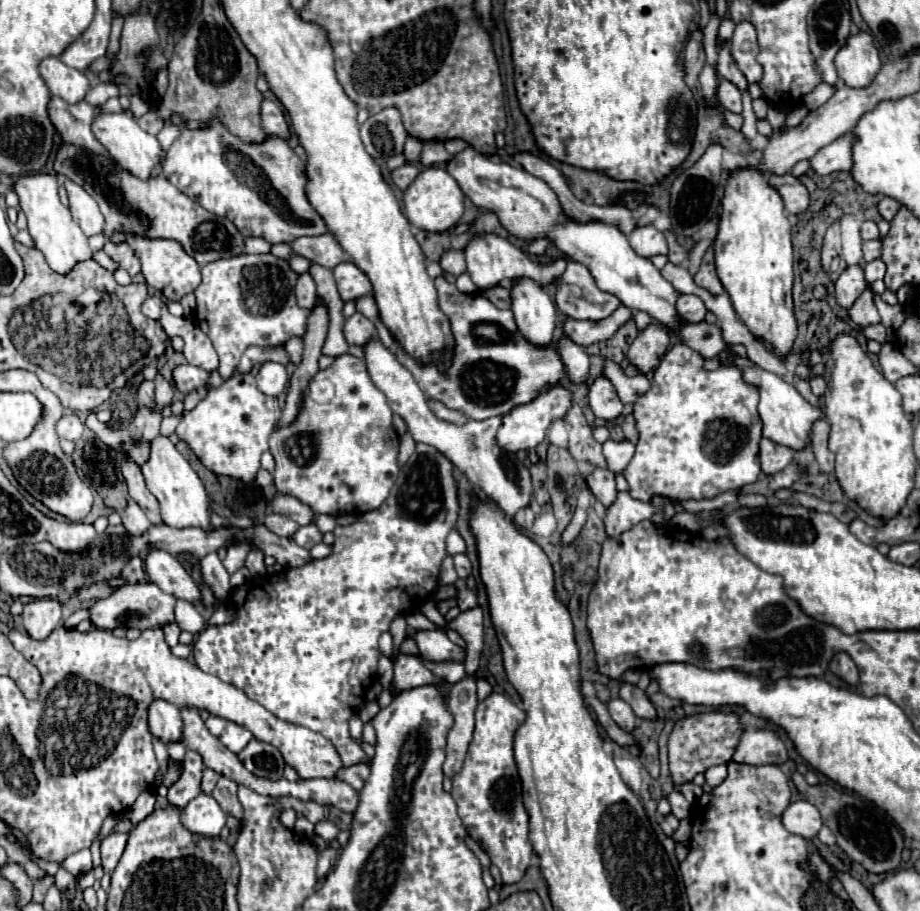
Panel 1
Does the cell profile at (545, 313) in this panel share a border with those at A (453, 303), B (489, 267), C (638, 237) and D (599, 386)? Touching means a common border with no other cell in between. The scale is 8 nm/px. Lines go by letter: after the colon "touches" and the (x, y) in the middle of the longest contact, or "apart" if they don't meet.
A: touches (523, 336)
B: touches (531, 280)
C: apart
D: apart

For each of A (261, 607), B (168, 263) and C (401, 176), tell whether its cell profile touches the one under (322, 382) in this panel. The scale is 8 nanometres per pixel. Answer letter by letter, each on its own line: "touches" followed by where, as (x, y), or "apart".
A: touches (386, 498)
B: apart
C: apart

